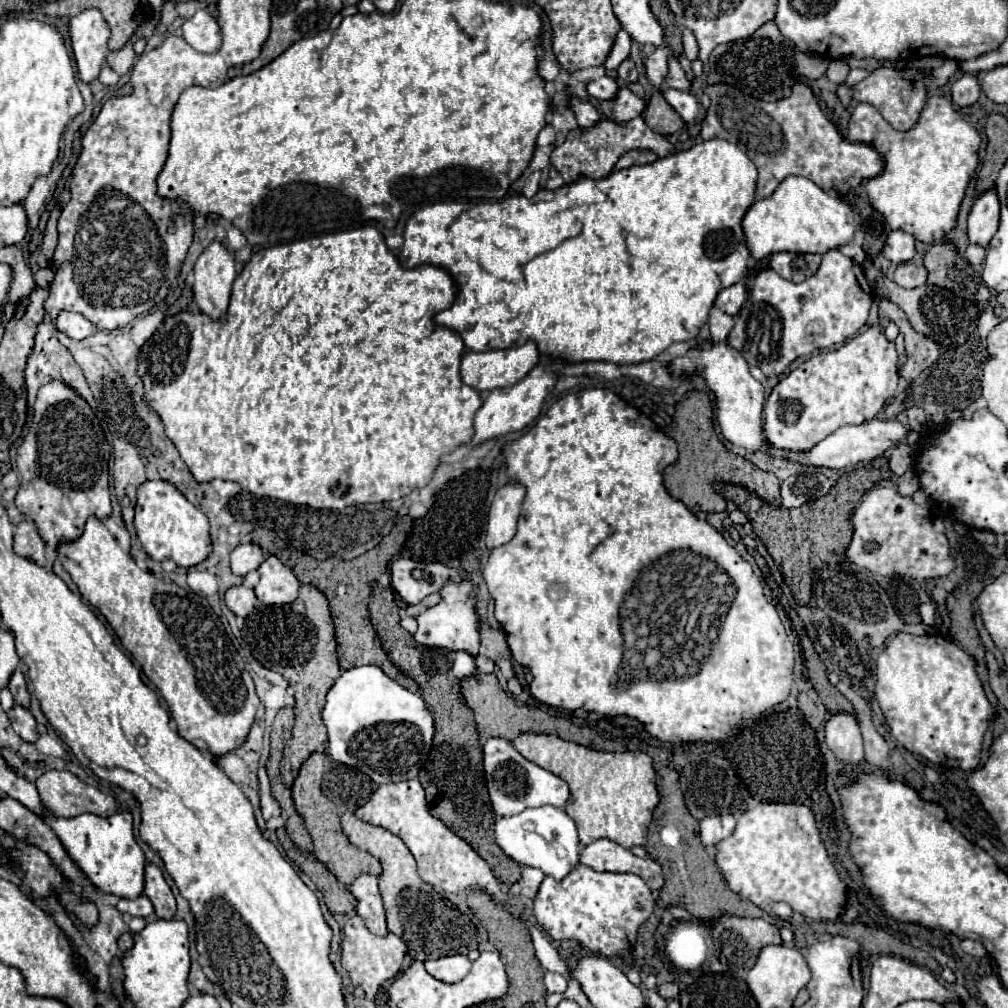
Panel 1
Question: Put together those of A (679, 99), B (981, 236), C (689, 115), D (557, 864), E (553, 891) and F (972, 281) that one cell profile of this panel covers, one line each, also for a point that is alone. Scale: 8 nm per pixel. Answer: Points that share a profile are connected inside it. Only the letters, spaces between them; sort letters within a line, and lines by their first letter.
A C
B
D
E
F

